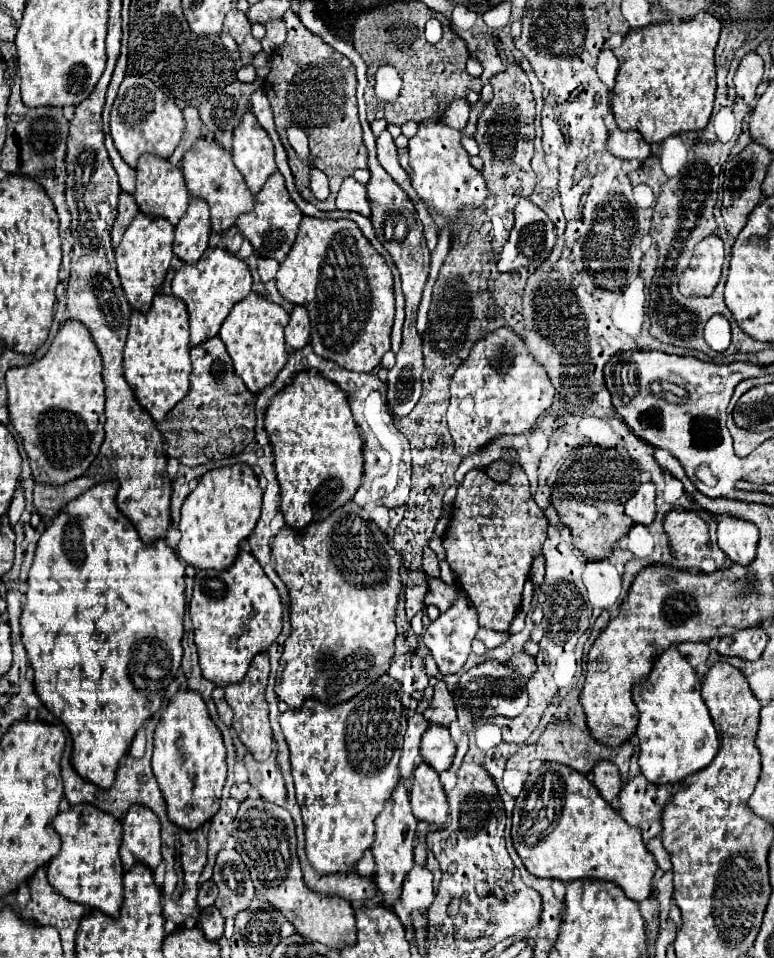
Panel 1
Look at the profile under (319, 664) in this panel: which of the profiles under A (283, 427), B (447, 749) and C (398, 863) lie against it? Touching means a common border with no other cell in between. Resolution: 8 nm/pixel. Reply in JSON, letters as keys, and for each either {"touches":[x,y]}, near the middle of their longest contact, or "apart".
{"A":{"touches":[318,520]},"B":"apart","C":"apart"}

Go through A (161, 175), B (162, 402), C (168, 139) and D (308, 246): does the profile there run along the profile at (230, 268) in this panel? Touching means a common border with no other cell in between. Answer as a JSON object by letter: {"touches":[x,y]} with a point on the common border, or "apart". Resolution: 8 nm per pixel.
{"A":"apart","B":{"touches":[188,316]},"C":"apart","D":"apart"}

